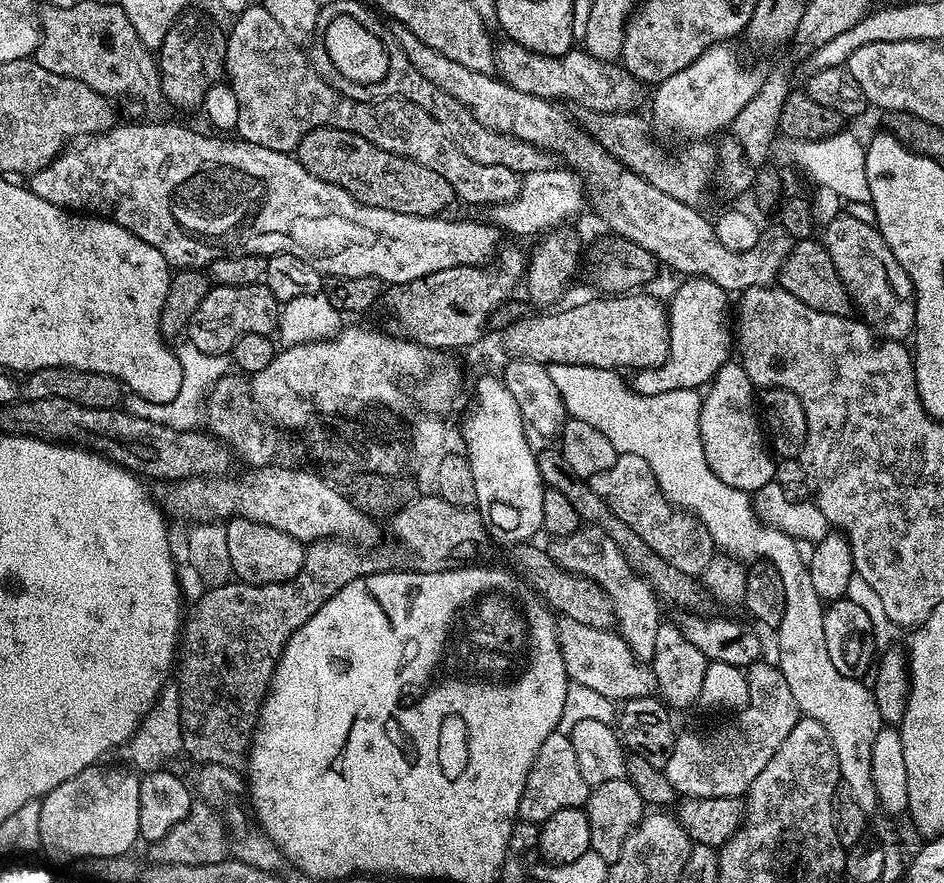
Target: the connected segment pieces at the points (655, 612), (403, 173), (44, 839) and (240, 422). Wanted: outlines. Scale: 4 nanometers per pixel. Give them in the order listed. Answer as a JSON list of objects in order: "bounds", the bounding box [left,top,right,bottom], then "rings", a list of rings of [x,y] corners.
[{"bounds":[550,526,662,661],"rings":[[[581,526],[577,532],[553,539],[551,543],[550,551],[554,562],[558,562],[558,566],[568,572],[593,580],[602,588],[612,603],[618,635],[639,660],[651,661],[654,654],[654,637],[658,635],[662,623],[662,604],[652,587],[632,569],[626,558],[622,558],[622,550],[614,546],[614,538],[597,528]]]},{"bounds":[294,128,454,216],"rings":[[[315,128],[305,134],[294,155],[307,172],[346,190],[366,206],[378,206],[398,214],[440,216],[443,208],[454,204],[452,187],[442,174],[398,154],[390,154],[353,132]]]},{"bounds":[40,764,141,860],"rings":[[[95,764],[56,786],[41,799],[40,842],[56,860],[127,855],[139,841],[141,777],[129,767]]]},{"bounds":[204,374,276,466],"rings":[[[229,374],[217,380],[206,397],[204,420],[207,431],[217,440],[227,444],[237,457],[245,456],[252,463],[249,465],[268,466],[273,463],[276,440],[268,433],[269,425],[262,419],[256,402],[252,399],[252,385],[243,375]]]}]

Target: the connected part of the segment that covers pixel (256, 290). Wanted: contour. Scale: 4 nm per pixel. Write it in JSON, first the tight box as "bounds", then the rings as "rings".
{"bounds":[186,282,281,356],"rings":[[[261,282],[250,286],[209,287],[198,310],[190,318],[186,329],[187,343],[198,346],[206,354],[222,356],[231,353],[233,346],[246,334],[272,336],[281,324],[281,301],[274,298],[268,285]]]}

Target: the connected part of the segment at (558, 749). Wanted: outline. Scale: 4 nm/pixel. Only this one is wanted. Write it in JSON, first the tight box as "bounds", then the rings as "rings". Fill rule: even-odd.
{"bounds":[519,731,590,825],"rings":[[[554,731],[546,742],[542,742],[534,758],[534,766],[530,766],[530,774],[522,790],[519,819],[541,825],[550,818],[550,814],[558,814],[558,810],[563,808],[584,808],[589,791],[590,786],[586,778],[582,778],[582,770],[578,770],[578,757],[574,754],[571,735],[563,736]]]}

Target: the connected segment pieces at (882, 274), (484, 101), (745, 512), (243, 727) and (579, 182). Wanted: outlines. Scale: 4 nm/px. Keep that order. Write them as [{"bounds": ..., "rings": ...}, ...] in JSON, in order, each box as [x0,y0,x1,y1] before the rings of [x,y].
[{"bounds":[822,216,916,341],"rings":[[[836,216],[825,226],[822,243],[834,262],[834,270],[838,270],[846,290],[852,296],[853,305],[858,312],[860,308],[859,315],[864,323],[883,339],[907,341],[913,335],[916,326],[916,297],[912,290],[912,280],[898,262],[898,258],[894,258],[894,250],[886,246],[875,223],[868,221],[867,224],[856,216]]]},{"bounds":[394,27,794,294],"rings":[[[397,27],[394,35],[406,58],[410,58],[414,70],[418,70],[422,78],[434,82],[438,90],[450,94],[450,98],[458,98],[458,102],[470,109],[474,118],[482,122],[482,126],[500,132],[503,136],[512,136],[516,140],[533,144],[535,148],[549,154],[557,152],[564,156],[563,163],[586,178],[589,185],[597,184],[604,188],[604,196],[597,198],[596,208],[604,215],[605,222],[616,231],[613,233],[619,239],[628,240],[646,250],[663,267],[665,264],[681,272],[681,277],[704,277],[724,288],[728,294],[743,294],[748,288],[767,288],[777,283],[782,266],[794,245],[792,236],[786,234],[784,228],[765,227],[758,242],[754,242],[754,246],[745,252],[726,250],[726,246],[718,242],[713,221],[707,220],[700,208],[691,208],[678,202],[678,198],[670,198],[670,194],[662,194],[662,190],[647,184],[641,176],[616,163],[601,144],[597,144],[587,132],[578,130],[570,116],[568,121],[559,103],[543,100],[534,94],[522,94],[495,75],[466,70],[466,66],[426,46],[409,28]]]},{"bounds":[547,364,882,814],"rings":[[[549,364],[547,365],[550,382],[554,382],[554,390],[564,403],[564,411],[573,420],[587,422],[594,426],[614,446],[617,453],[638,454],[650,466],[657,486],[665,498],[683,512],[691,513],[699,521],[699,526],[707,532],[709,539],[717,549],[720,548],[728,556],[737,556],[747,562],[767,562],[778,570],[778,578],[782,580],[784,605],[786,614],[782,618],[780,628],[784,632],[784,645],[780,648],[778,667],[786,678],[786,686],[790,686],[790,694],[794,694],[794,702],[798,702],[801,717],[819,722],[822,730],[830,734],[830,742],[834,746],[834,754],[838,754],[838,770],[843,787],[862,806],[866,814],[876,812],[878,808],[877,794],[871,774],[871,750],[874,740],[882,727],[878,706],[875,704],[873,689],[863,679],[855,680],[840,674],[830,662],[830,654],[826,650],[826,634],[824,633],[824,609],[819,595],[810,583],[810,574],[805,557],[800,557],[800,548],[790,537],[815,544],[824,540],[830,532],[830,525],[825,515],[818,510],[811,500],[798,502],[788,498],[779,481],[772,481],[759,488],[753,496],[742,490],[734,490],[734,486],[726,486],[714,470],[706,462],[706,450],[702,450],[702,434],[700,433],[700,402],[701,393],[697,389],[669,390],[662,394],[644,396],[635,388],[624,385],[619,371],[610,368],[595,368],[581,364]]]},{"bounds":[178,538,386,769],"rings":[[[333,538],[331,540],[316,540],[313,544],[307,545],[304,550],[304,561],[302,562],[302,570],[298,570],[298,574],[294,578],[290,578],[281,584],[246,584],[243,582],[229,582],[209,587],[204,590],[200,597],[196,600],[196,605],[192,609],[187,609],[186,619],[182,624],[182,635],[178,645],[178,672],[180,668],[180,677],[178,683],[180,686],[180,710],[181,710],[181,738],[183,740],[183,751],[192,755],[197,760],[197,765],[206,765],[210,763],[218,763],[220,766],[243,769],[248,763],[248,754],[252,751],[252,735],[256,732],[256,723],[260,717],[260,707],[264,705],[264,699],[268,697],[268,688],[272,684],[272,675],[278,666],[281,656],[284,654],[286,642],[290,642],[292,637],[299,628],[306,626],[306,622],[310,622],[310,618],[314,618],[314,614],[318,614],[318,610],[322,610],[322,606],[326,606],[326,602],[330,602],[330,598],[334,598],[334,594],[338,594],[338,590],[342,590],[342,586],[346,586],[350,582],[362,579],[363,576],[369,576],[372,572],[385,571],[386,564],[384,560],[376,552],[363,552],[360,548],[355,548],[355,543],[349,542],[344,538]]]},{"bounds":[491,166,586,238],"rings":[[[549,166],[542,171],[527,173],[520,185],[519,196],[505,204],[497,204],[491,209],[491,223],[505,233],[513,232],[516,236],[533,238],[567,225],[564,223],[574,219],[584,208],[586,184],[575,171],[564,166],[559,167],[554,169],[555,167]]]}]

